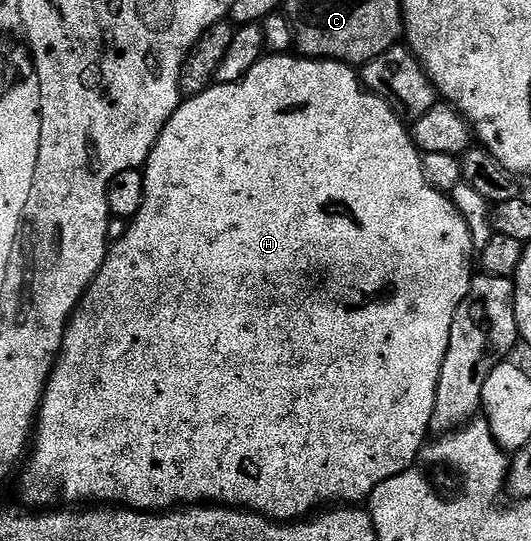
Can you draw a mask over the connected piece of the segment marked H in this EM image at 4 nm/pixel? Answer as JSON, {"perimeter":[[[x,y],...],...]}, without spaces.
{"perimeter":[[[267,53],[267,54],[264,54],[264,56],[263,56],[263,59],[262,59],[262,60],[261,60],[261,61],[257,61],[257,65],[253,65],[253,69],[249,69],[249,73],[245,73],[245,77],[244,77],[244,78],[243,78],[243,79],[242,79],[242,80],[241,80],[241,81],[237,81],[237,82],[236,82],[236,83],[221,83],[221,84],[218,84],[218,85],[213,85],[213,86],[212,86],[212,87],[210,87],[210,88],[209,88],[209,90],[208,90],[208,91],[203,91],[203,92],[201,92],[201,94],[199,94],[199,95],[192,95],[192,96],[190,96],[190,97],[187,97],[187,98],[184,98],[184,99],[183,99],[183,100],[182,100],[182,102],[180,102],[180,105],[179,105],[179,108],[177,108],[177,110],[175,110],[175,112],[174,112],[174,113],[173,113],[173,117],[169,117],[169,121],[168,121],[168,122],[167,122],[167,124],[166,124],[166,125],[165,125],[165,129],[164,129],[164,130],[163,130],[163,131],[162,131],[162,132],[161,132],[161,134],[160,134],[160,135],[159,135],[159,136],[158,136],[158,137],[157,137],[157,141],[156,141],[156,142],[155,142],[155,144],[154,144],[154,145],[153,145],[153,149],[152,149],[152,150],[151,150],[151,152],[150,152],[150,153],[149,153],[149,157],[148,157],[148,158],[147,158],[147,162],[146,162],[146,164],[145,164],[145,166],[144,166],[144,167],[143,167],[143,168],[142,168],[142,172],[143,172],[143,180],[144,180],[144,181],[145,181],[145,201],[144,201],[144,202],[143,202],[143,204],[142,204],[142,205],[141,205],[141,209],[140,209],[140,210],[139,210],[139,211],[138,211],[138,213],[137,213],[137,214],[135,214],[135,217],[134,217],[134,219],[132,219],[132,220],[130,220],[130,222],[128,222],[128,223],[127,223],[127,224],[126,224],[126,227],[127,227],[127,232],[125,232],[125,233],[124,233],[124,235],[123,235],[123,236],[121,236],[121,237],[120,237],[120,239],[119,239],[119,240],[117,240],[117,241],[116,241],[116,243],[115,243],[115,240],[114,240],[114,242],[112,242],[112,243],[111,243],[111,244],[110,244],[110,247],[109,247],[109,250],[108,250],[108,252],[107,252],[107,260],[106,260],[106,261],[105,261],[105,262],[103,262],[103,264],[102,264],[102,265],[101,265],[101,269],[100,269],[100,270],[99,270],[99,272],[98,272],[98,273],[97,273],[97,277],[96,277],[96,278],[95,278],[95,279],[94,279],[94,281],[93,281],[93,282],[91,282],[91,284],[90,284],[90,285],[89,285],[89,289],[88,289],[88,290],[87,290],[87,291],[86,291],[86,293],[85,293],[85,294],[83,294],[83,300],[82,300],[82,301],[80,301],[80,302],[79,302],[79,305],[78,305],[78,308],[77,308],[77,310],[76,310],[76,312],[75,312],[75,314],[74,314],[74,315],[72,315],[72,317],[71,317],[71,319],[70,319],[70,320],[69,320],[69,321],[68,321],[68,322],[67,322],[67,328],[66,328],[66,329],[65,329],[65,333],[64,333],[64,334],[63,334],[63,348],[62,348],[62,349],[61,349],[61,350],[60,350],[60,351],[59,351],[59,357],[58,357],[58,359],[56,359],[56,361],[55,361],[55,368],[54,368],[54,369],[52,369],[52,370],[51,370],[51,376],[50,376],[50,377],[49,377],[49,381],[48,381],[48,382],[47,382],[47,388],[46,388],[46,389],[45,389],[45,393],[44,393],[44,394],[43,394],[43,399],[42,399],[42,401],[41,401],[41,402],[39,402],[39,418],[38,418],[38,420],[37,420],[37,422],[36,422],[36,425],[35,425],[35,430],[34,430],[34,432],[33,432],[33,446],[32,446],[32,447],[31,447],[31,448],[30,448],[30,451],[29,451],[29,458],[28,458],[28,459],[27,459],[27,460],[26,460],[26,463],[25,463],[25,468],[26,468],[26,467],[27,467],[27,472],[25,472],[25,473],[24,473],[24,475],[23,475],[23,476],[21,476],[21,477],[20,477],[20,479],[19,479],[19,491],[20,491],[20,493],[21,493],[21,494],[23,494],[23,499],[24,499],[24,501],[25,501],[25,502],[27,502],[27,503],[28,503],[28,504],[27,504],[27,503],[24,503],[24,504],[26,504],[26,506],[27,506],[27,507],[28,507],[28,508],[31,508],[31,509],[55,509],[55,508],[58,508],[58,507],[59,507],[59,506],[60,506],[60,505],[122,505],[122,506],[123,506],[123,507],[124,507],[124,508],[127,508],[127,509],[130,509],[130,510],[133,510],[133,511],[146,511],[146,512],[148,512],[148,513],[163,513],[163,512],[166,512],[166,511],[167,511],[167,510],[168,510],[168,509],[175,509],[175,508],[178,508],[178,507],[179,507],[179,506],[180,506],[180,505],[199,505],[199,504],[202,504],[202,503],[204,503],[204,504],[207,504],[207,505],[222,505],[222,506],[224,506],[224,507],[234,507],[234,508],[236,508],[236,509],[246,509],[246,510],[249,510],[249,511],[254,511],[254,512],[255,512],[255,514],[257,514],[257,515],[264,515],[264,517],[265,517],[265,518],[267,518],[267,519],[273,519],[273,520],[276,520],[276,521],[299,521],[299,520],[302,520],[302,519],[303,519],[303,518],[304,518],[304,517],[307,517],[307,516],[310,516],[310,515],[311,515],[311,514],[312,514],[312,513],[315,513],[315,512],[318,512],[318,511],[319,511],[319,510],[320,510],[320,509],[323,509],[323,508],[326,508],[326,507],[327,507],[327,506],[328,506],[328,505],[359,505],[359,504],[362,504],[362,502],[361,502],[361,501],[362,501],[362,499],[363,499],[363,502],[364,502],[364,501],[367,501],[367,500],[370,500],[370,497],[371,497],[371,494],[372,494],[372,493],[373,493],[373,489],[377,489],[377,485],[381,485],[381,481],[385,481],[385,480],[386,480],[386,479],[388,479],[388,478],[389,478],[389,477],[397,477],[397,473],[401,473],[401,472],[402,472],[402,471],[409,471],[409,470],[412,470],[412,468],[414,468],[414,467],[415,467],[415,466],[416,466],[416,463],[415,463],[415,458],[416,458],[416,459],[417,459],[417,460],[418,460],[418,459],[419,459],[419,458],[420,458],[420,455],[421,455],[421,452],[422,452],[422,450],[423,450],[423,448],[424,448],[424,446],[425,446],[425,444],[426,444],[426,443],[427,443],[427,442],[428,442],[428,439],[427,439],[427,435],[428,435],[428,436],[429,436],[429,432],[430,432],[430,431],[431,431],[431,418],[432,418],[432,417],[433,417],[433,413],[434,413],[434,412],[435,412],[435,398],[436,398],[436,397],[437,397],[437,381],[438,381],[438,380],[439,380],[439,378],[440,378],[440,377],[441,377],[441,365],[442,365],[442,364],[443,364],[443,362],[444,362],[444,361],[445,361],[445,353],[446,353],[446,352],[447,352],[447,350],[448,350],[448,349],[449,349],[449,333],[450,333],[450,332],[451,332],[451,330],[452,330],[452,329],[453,329],[453,317],[454,317],[454,316],[455,316],[455,314],[456,314],[456,313],[457,313],[457,305],[461,305],[461,301],[465,301],[465,293],[469,293],[469,285],[470,285],[470,284],[471,284],[471,281],[472,281],[472,278],[473,278],[473,270],[472,270],[472,271],[471,271],[471,263],[472,263],[472,267],[473,267],[473,248],[472,248],[472,243],[471,243],[471,235],[470,235],[470,229],[469,229],[469,225],[467,225],[467,224],[466,224],[466,221],[465,221],[465,218],[463,218],[463,216],[462,216],[462,215],[461,215],[461,213],[459,213],[459,212],[458,212],[458,210],[457,210],[457,209],[456,209],[456,208],[455,208],[455,207],[454,207],[454,205],[453,205],[453,203],[452,203],[452,202],[451,202],[451,200],[450,200],[450,198],[448,198],[448,196],[446,196],[446,195],[442,195],[442,194],[441,194],[441,193],[440,193],[440,192],[439,192],[439,191],[438,191],[438,190],[437,190],[437,189],[433,189],[433,185],[429,185],[429,181],[425,181],[425,169],[424,169],[424,168],[423,168],[423,155],[422,155],[422,154],[421,154],[421,152],[420,152],[420,150],[419,150],[419,148],[418,148],[418,147],[416,147],[416,145],[415,145],[415,141],[414,141],[414,139],[412,139],[412,138],[411,138],[411,132],[410,132],[410,130],[409,130],[409,127],[408,127],[408,124],[407,124],[407,123],[406,123],[406,122],[404,122],[404,120],[402,120],[402,119],[400,119],[400,118],[399,118],[399,115],[398,115],[398,113],[396,113],[396,112],[395,112],[395,110],[393,110],[393,109],[392,109],[392,107],[390,107],[390,105],[388,105],[388,103],[386,103],[386,102],[385,102],[385,100],[384,100],[384,99],[382,99],[382,98],[381,98],[381,97],[377,97],[377,96],[376,96],[376,95],[374,95],[374,94],[373,94],[373,92],[371,92],[371,91],[368,91],[368,90],[367,90],[367,88],[366,88],[366,87],[364,87],[364,85],[363,85],[363,80],[362,80],[362,78],[361,78],[361,75],[360,75],[360,72],[359,72],[359,71],[358,71],[358,70],[356,70],[356,68],[355,68],[355,67],[354,67],[354,66],[351,66],[351,65],[348,65],[348,64],[346,64],[346,63],[336,63],[336,62],[335,62],[335,60],[333,60],[333,59],[309,59],[309,58],[306,58],[306,57],[300,57],[300,56],[299,56],[299,55],[298,55],[298,54],[295,54],[295,53],[288,53],[288,54],[286,54],[286,55],[272,55],[272,54],[270,54],[270,53]]]}

